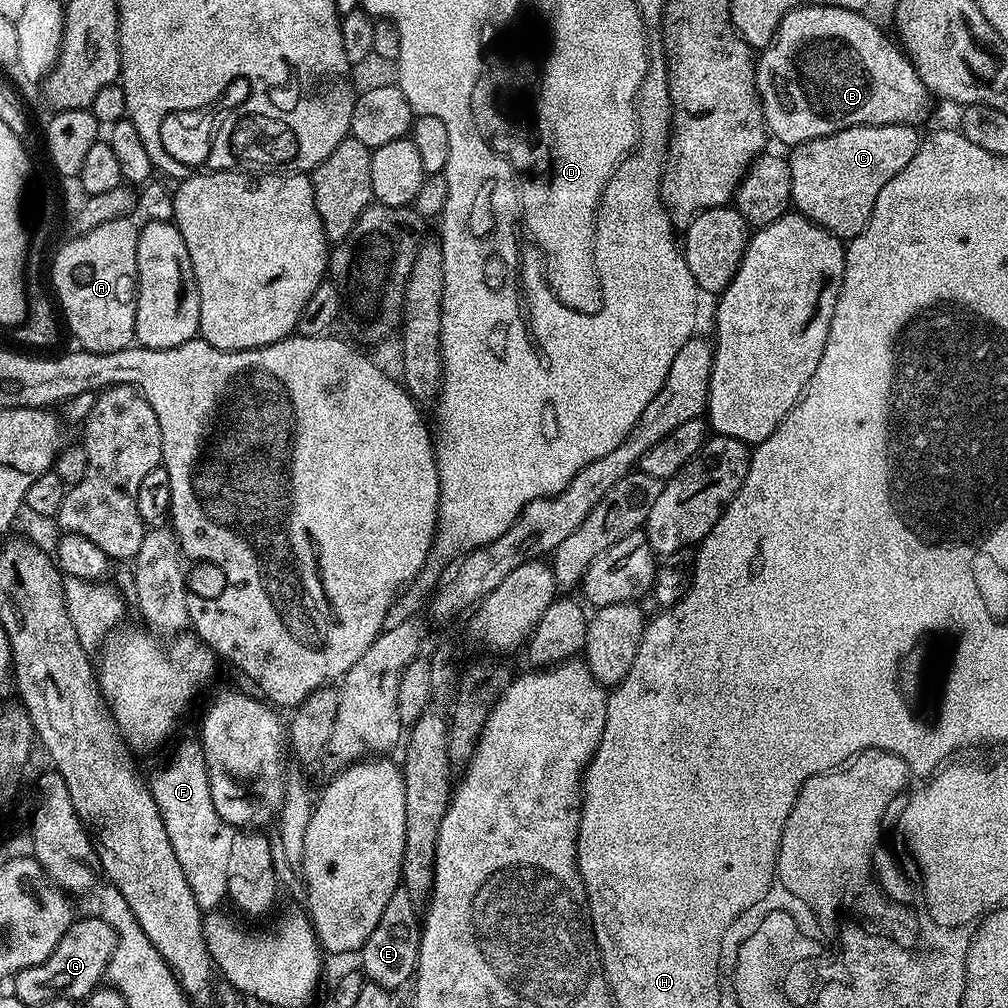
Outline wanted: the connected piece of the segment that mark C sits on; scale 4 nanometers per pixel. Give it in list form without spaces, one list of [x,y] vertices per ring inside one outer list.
[[[859,124],[795,145],[789,151],[792,153],[786,156],[790,170],[791,207],[840,240],[847,242],[854,239],[862,234],[862,230],[866,230],[866,222],[870,222],[874,202],[878,202],[882,186],[886,186],[894,174],[906,170],[908,163],[916,159],[922,143],[922,136],[916,132],[919,131],[910,124]]]

